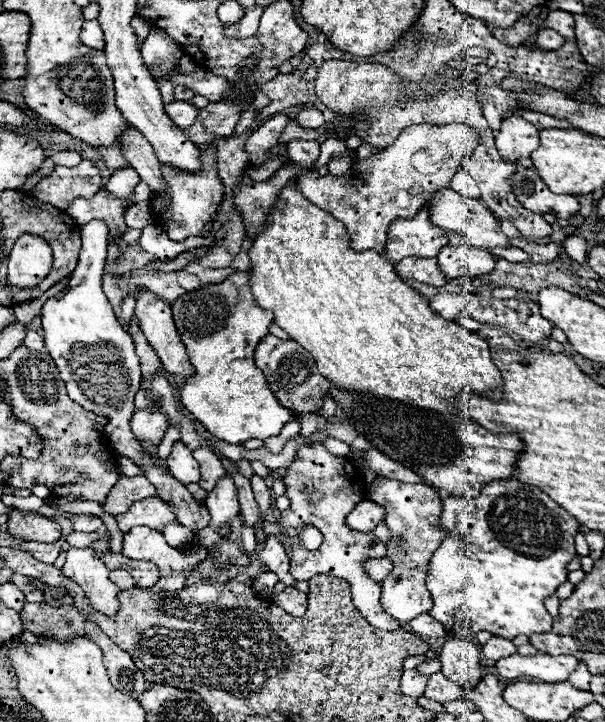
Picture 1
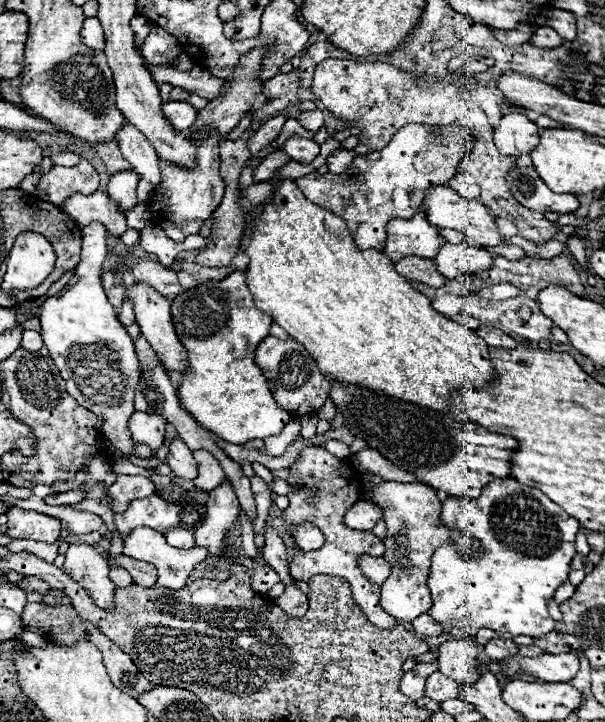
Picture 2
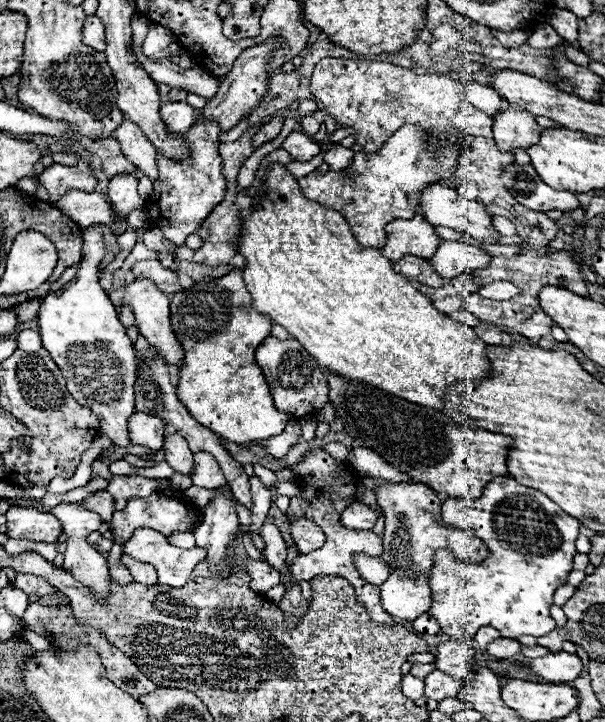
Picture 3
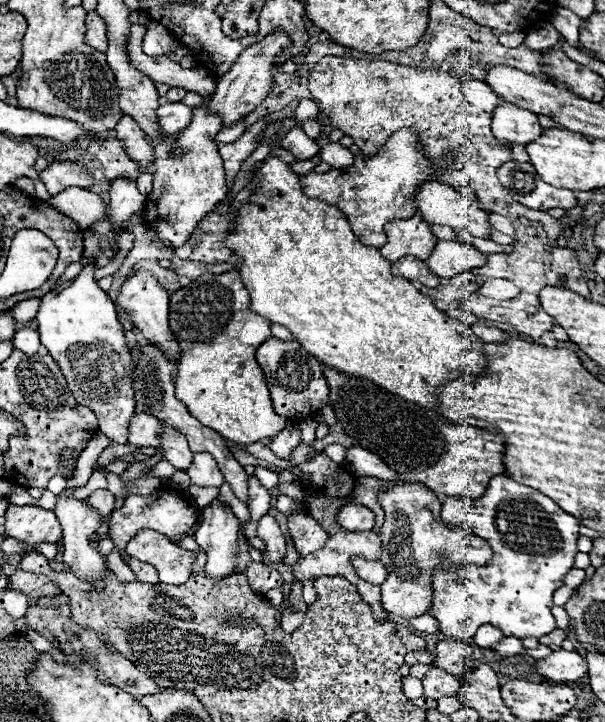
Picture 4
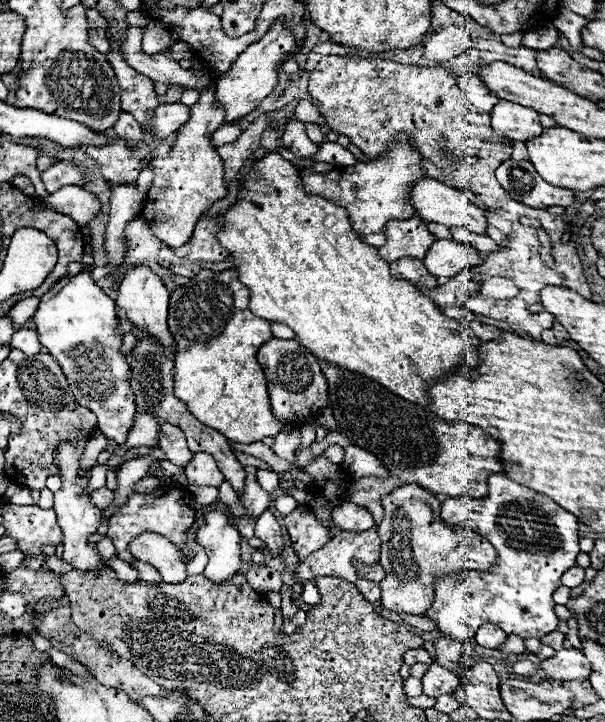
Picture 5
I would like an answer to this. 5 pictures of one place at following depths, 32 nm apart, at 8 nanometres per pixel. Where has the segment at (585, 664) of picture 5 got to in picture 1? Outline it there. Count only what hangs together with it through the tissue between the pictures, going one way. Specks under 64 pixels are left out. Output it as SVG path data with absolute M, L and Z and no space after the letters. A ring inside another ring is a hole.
M512 654L508 658L496 660L496 666L498 674L504 676L506 680L528 676L534 682L566 682L570 674L578 668L578 660L572 654L560 654L560 656Z

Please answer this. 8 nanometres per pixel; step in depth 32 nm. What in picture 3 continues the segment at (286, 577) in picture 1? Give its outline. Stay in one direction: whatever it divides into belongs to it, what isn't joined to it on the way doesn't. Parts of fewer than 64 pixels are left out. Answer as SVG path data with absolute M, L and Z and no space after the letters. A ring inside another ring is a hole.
M266 518L260 526L260 536L264 538L266 542L266 548L264 548L264 558L270 566L274 566L276 570L282 570L286 566L286 544L284 544L284 538L278 530L278 526L272 522L272 518Z

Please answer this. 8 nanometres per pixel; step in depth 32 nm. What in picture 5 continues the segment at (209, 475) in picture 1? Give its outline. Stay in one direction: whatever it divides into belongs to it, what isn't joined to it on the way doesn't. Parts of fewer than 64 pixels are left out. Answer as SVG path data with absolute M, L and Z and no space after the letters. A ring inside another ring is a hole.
M206 452L194 454L192 462L184 469L189 484L196 486L220 486L224 482L224 476L220 474L214 458Z

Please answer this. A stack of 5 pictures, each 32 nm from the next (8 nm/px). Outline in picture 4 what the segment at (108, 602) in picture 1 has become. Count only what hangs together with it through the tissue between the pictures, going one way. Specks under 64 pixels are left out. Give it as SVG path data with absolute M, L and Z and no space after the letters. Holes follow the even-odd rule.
M66 488L64 492L60 492L56 496L56 506L54 506L54 512L58 516L58 522L64 530L64 562L72 568L72 572L78 572L78 576L86 578L86 580L102 580L104 572L106 572L106 562L104 562L104 556L100 552L96 552L96 548L90 544L90 536L100 528L102 524L102 516L98 514L98 510L94 510L88 500L76 500L72 498L76 488Z

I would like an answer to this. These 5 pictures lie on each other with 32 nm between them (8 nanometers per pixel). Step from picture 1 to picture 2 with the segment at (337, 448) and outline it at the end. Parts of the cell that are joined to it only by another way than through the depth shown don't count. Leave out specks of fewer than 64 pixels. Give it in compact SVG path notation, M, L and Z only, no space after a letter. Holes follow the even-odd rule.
M328 440L328 442L324 444L324 448L326 448L332 456L336 456L336 458L340 458L340 460L344 460L344 458L350 456L350 448L348 448L346 444L342 444L342 442L336 442L336 440Z

